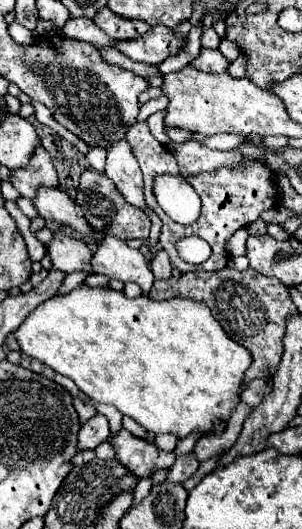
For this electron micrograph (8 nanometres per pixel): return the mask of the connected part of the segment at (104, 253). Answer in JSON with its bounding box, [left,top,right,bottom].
[92,236,154,294]

